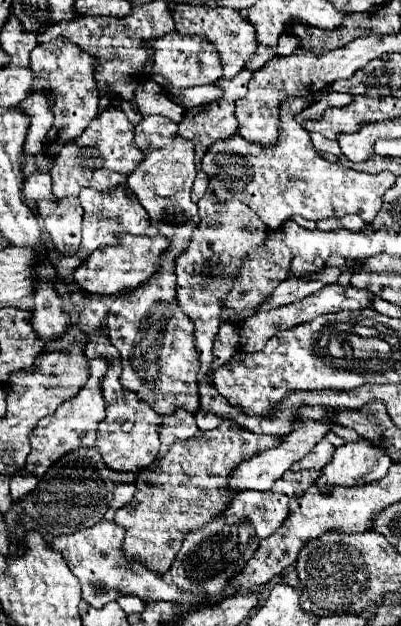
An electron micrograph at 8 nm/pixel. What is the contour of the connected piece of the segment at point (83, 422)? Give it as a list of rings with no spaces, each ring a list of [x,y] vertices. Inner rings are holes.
[[[91,359],[89,365],[91,365],[91,369],[89,369],[91,375],[85,383],[85,387],[79,391],[79,395],[75,395],[71,401],[63,403],[49,419],[41,421],[43,427],[35,429],[37,431],[35,441],[31,443],[31,453],[27,457],[27,471],[33,473],[35,477],[43,477],[47,473],[47,469],[53,467],[67,453],[77,451],[79,447],[85,447],[85,449],[95,447],[97,425],[105,417],[105,401],[103,401],[103,395],[101,395],[101,379],[103,379],[105,371],[109,369],[109,365],[103,359]]]

